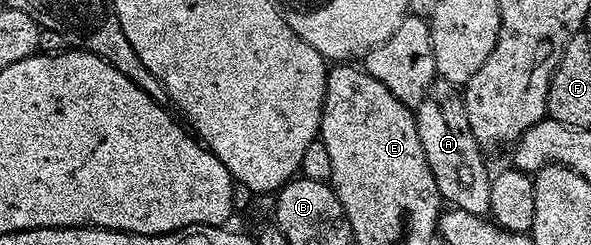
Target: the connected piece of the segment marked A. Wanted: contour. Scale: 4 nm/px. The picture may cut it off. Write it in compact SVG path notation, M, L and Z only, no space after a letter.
M436 78L429 93L425 93L425 101L414 108L413 114L417 137L421 137L421 149L425 149L425 161L429 161L440 197L451 207L465 209L465 213L486 216L493 175L490 170L487 172L487 163L483 160L484 148L477 137L473 137L473 129L469 129L469 117L465 113L460 88Z

